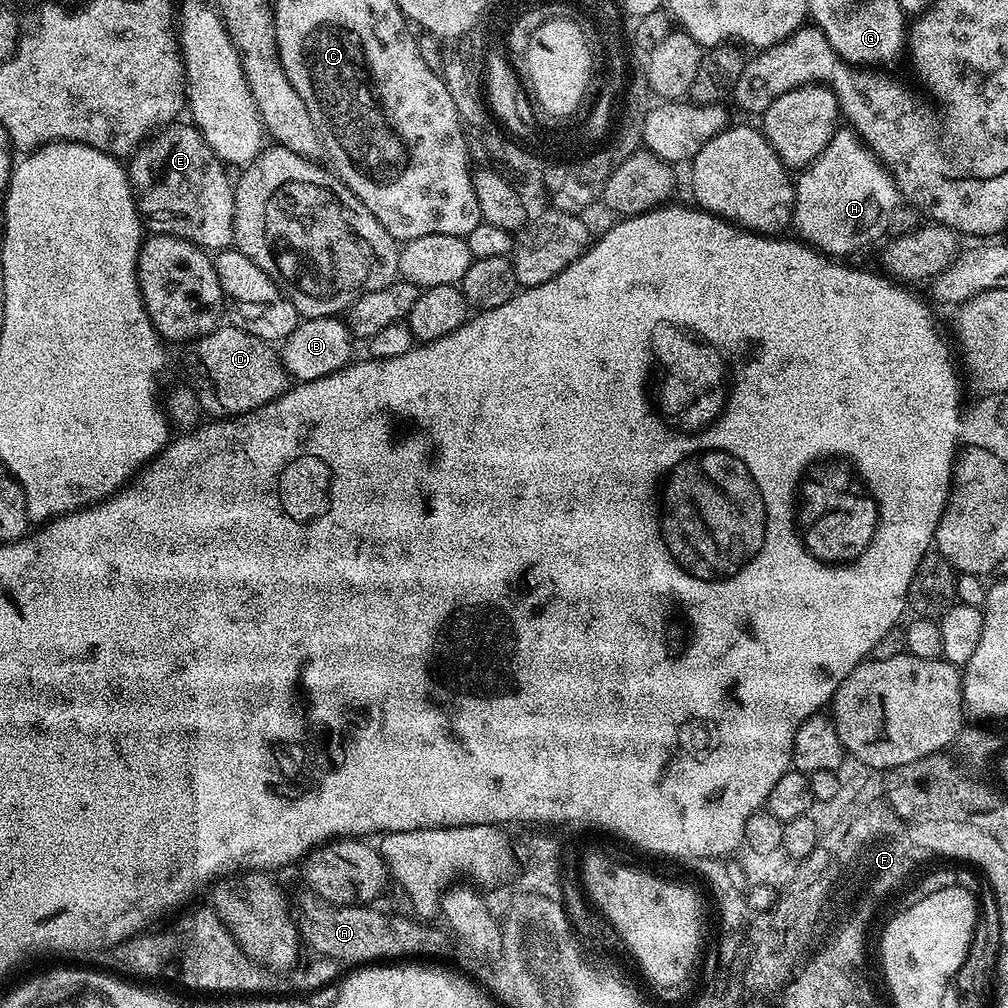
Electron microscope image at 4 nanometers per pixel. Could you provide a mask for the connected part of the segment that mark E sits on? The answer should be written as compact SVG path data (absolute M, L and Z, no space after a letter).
M176 122L171 126L158 132L148 143L136 149L134 155L131 157L130 163L130 179L132 181L133 189L136 195L144 194L144 198L139 201L141 213L146 217L146 224L153 233L161 236L177 236L183 240L189 240L192 244L197 244L199 248L205 250L228 250L233 247L234 241L232 235L234 234L234 210L236 209L236 194L234 191L233 181L228 181L228 176L225 165L216 157L214 150L204 141L204 136L196 128L195 124L191 122Z

